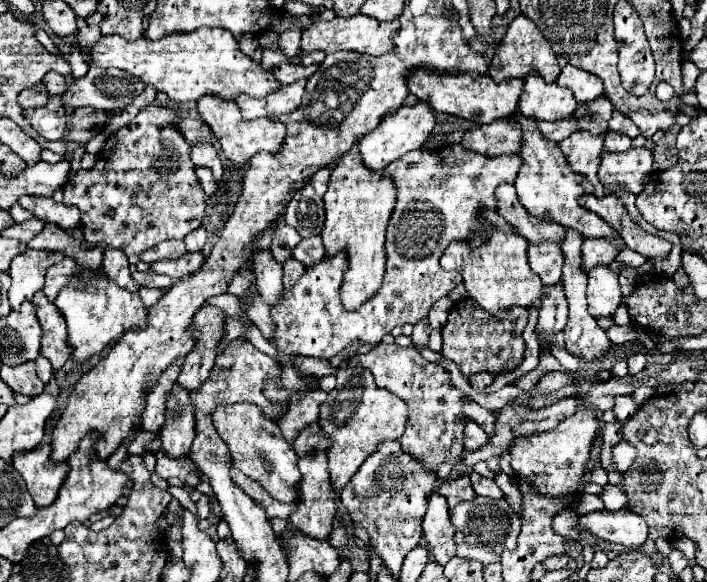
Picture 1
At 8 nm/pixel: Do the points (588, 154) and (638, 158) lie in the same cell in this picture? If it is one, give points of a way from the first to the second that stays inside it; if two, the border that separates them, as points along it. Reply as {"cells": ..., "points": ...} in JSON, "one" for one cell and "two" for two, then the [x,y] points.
{"cells":"two","points":[[603,150],[599,156],[599,169],[597,174],[599,182],[602,183],[606,192]]}

